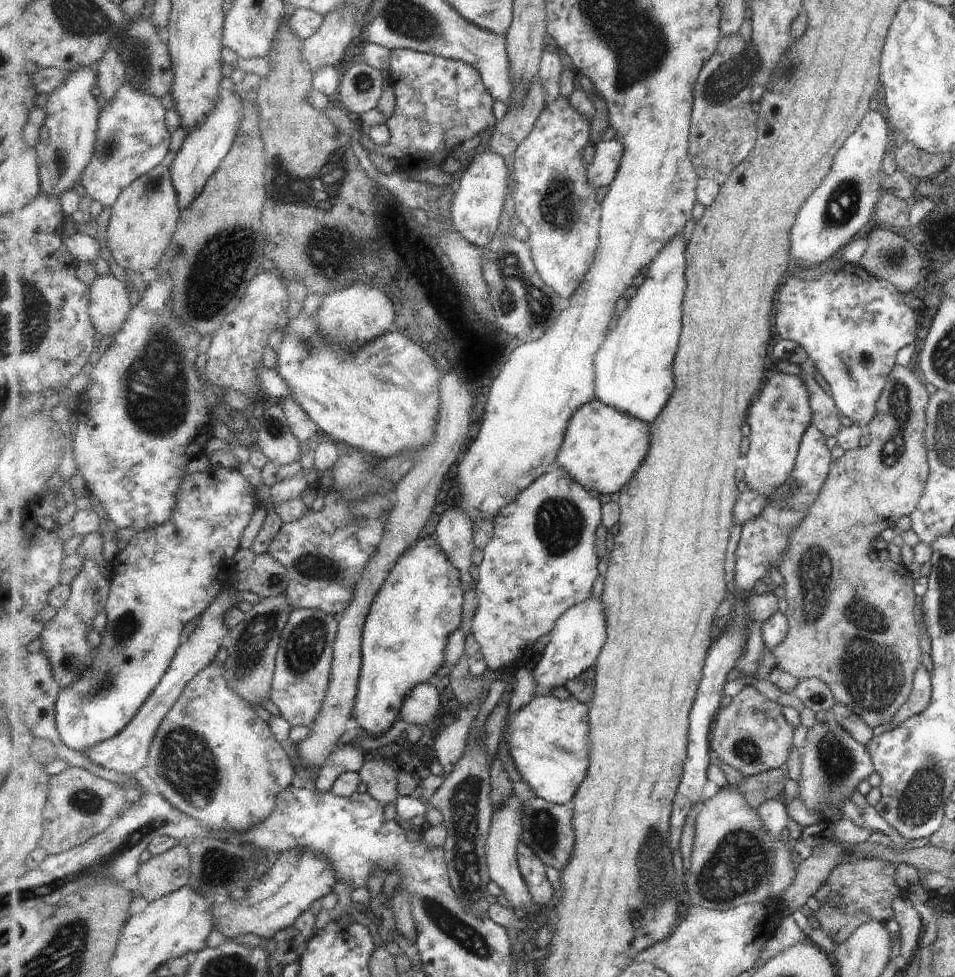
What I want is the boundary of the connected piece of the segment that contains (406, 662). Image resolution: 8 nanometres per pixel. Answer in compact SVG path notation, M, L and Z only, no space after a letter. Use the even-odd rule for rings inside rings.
M426 537L419 540L408 556L399 558L376 594L362 636L362 669L353 712L358 725L371 737L385 734L393 726L392 722L400 718L403 703L413 688L418 684L434 683L437 670L445 662L449 637L464 619L462 608L466 583L465 572L459 570L438 545ZM447 608L452 614L450 622L441 620L441 612Z

